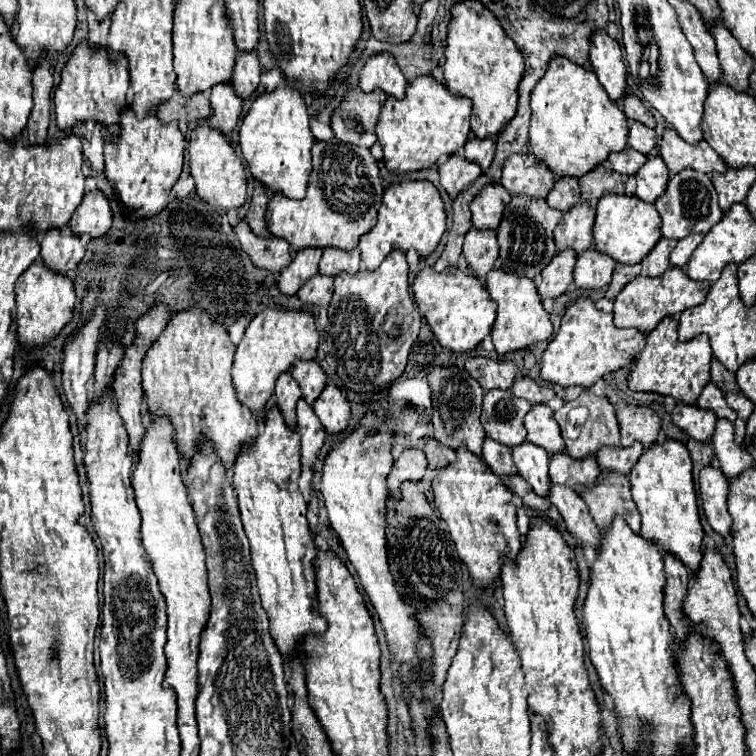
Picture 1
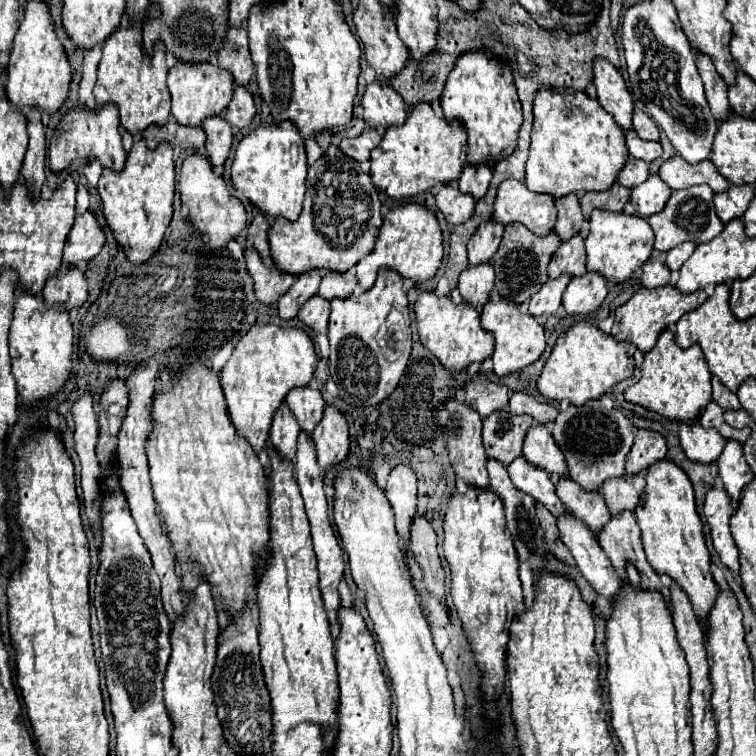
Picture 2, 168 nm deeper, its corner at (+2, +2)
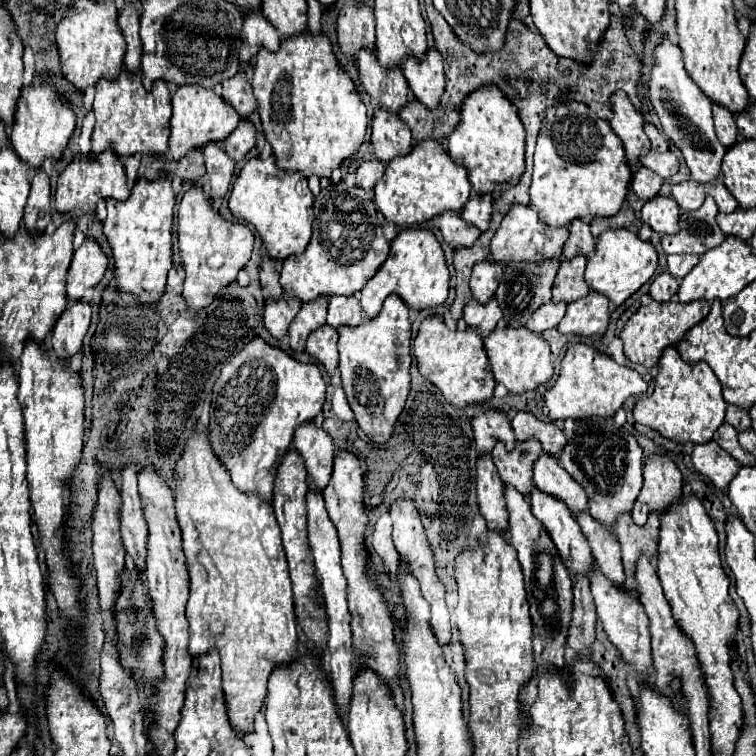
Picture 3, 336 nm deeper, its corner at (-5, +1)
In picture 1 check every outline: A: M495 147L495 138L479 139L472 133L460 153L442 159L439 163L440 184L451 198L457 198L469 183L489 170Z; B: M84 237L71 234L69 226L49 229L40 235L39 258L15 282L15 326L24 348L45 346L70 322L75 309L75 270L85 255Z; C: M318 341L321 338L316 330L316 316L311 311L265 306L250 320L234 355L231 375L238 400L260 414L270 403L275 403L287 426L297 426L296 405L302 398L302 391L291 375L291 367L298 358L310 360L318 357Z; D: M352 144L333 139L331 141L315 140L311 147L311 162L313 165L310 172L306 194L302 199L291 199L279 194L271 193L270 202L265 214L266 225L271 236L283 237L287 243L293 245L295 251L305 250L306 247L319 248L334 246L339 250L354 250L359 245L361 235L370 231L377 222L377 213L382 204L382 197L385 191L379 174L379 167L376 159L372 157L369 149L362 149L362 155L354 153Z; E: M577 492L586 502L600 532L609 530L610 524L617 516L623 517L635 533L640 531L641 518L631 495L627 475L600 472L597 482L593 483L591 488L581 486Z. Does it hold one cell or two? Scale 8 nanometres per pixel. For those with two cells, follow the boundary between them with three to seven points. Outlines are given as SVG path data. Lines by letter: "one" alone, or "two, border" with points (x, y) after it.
A: two, border (461, 152), (471, 161), (474, 161), (483, 172)
B: two, border (39, 258), (52, 269), (62, 272), (71, 279)
C: two, border (290, 370), (283, 371), (277, 377), (274, 383), (272, 402)
D: one
E: one

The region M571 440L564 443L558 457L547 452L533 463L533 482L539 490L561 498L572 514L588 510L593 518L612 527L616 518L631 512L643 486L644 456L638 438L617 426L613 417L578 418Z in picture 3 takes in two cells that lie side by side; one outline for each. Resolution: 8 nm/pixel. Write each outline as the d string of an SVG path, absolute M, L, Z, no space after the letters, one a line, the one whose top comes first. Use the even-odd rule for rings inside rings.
M613 417L578 418L574 423L573 437L564 443L558 462L585 489L591 516L611 528L620 514L631 512L640 494L643 450L638 438L629 429L617 426Z
M547 452L539 455L533 463L532 477L534 486L551 496L561 498L572 514L588 510L585 489L567 473L567 470L563 469L558 457Z

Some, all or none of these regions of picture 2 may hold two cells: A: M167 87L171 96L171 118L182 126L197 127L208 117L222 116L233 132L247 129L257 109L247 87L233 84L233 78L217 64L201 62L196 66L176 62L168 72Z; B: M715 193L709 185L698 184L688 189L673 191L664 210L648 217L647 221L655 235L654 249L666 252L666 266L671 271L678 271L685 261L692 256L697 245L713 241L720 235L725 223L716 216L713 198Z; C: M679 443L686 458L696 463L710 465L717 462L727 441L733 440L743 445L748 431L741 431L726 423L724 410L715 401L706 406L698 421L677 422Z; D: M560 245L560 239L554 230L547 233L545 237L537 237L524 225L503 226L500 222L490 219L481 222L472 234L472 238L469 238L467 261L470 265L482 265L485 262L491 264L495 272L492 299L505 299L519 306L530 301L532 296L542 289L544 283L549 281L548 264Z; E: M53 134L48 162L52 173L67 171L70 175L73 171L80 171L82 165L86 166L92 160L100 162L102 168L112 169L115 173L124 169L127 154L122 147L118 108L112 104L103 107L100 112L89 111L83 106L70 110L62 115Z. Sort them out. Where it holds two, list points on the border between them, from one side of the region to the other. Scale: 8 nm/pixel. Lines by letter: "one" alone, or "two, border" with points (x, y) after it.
A: two, border (235, 85), (232, 96), (221, 115)
B: two, border (696, 246), (690, 241), (684, 241), (666, 252)
C: two, border (698, 420), (705, 428), (713, 427), (727, 440)
D: two, border (505, 226), (499, 245), (490, 261), (491, 263)
E: one

